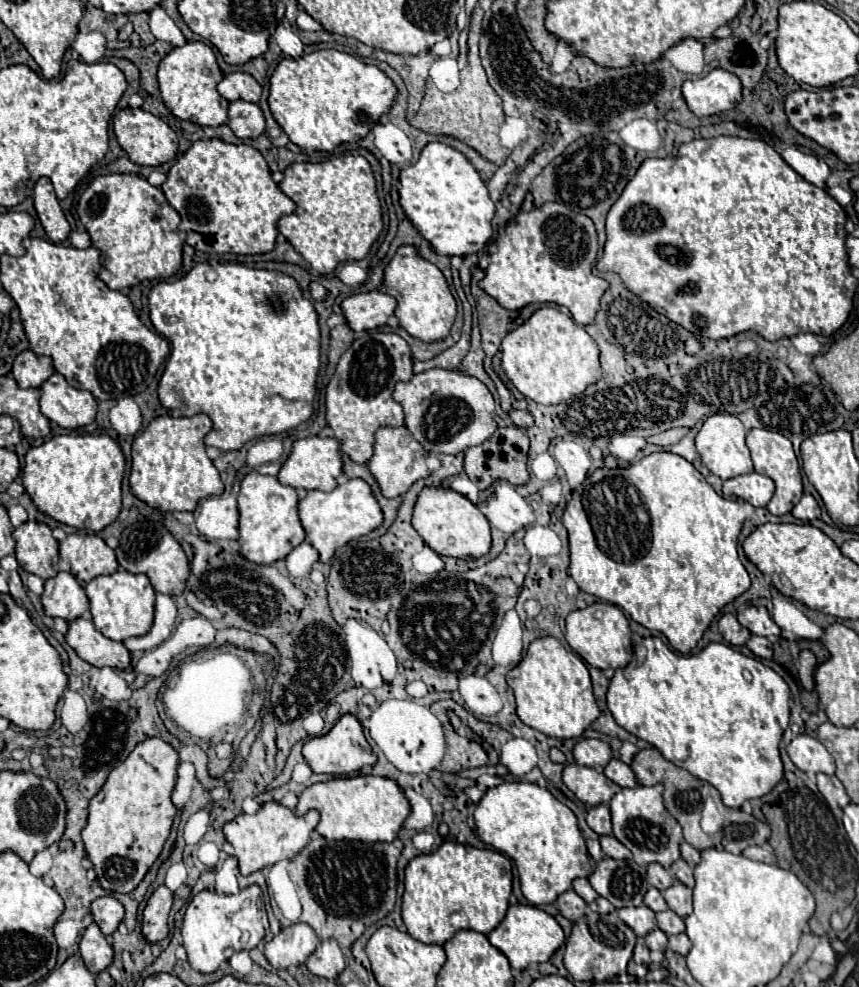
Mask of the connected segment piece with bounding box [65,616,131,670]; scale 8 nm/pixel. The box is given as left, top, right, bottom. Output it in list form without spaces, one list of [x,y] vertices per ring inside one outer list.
[[[87,616],[69,622],[69,632],[65,634],[65,640],[79,654],[79,658],[97,668],[109,666],[115,670],[127,670],[131,666],[127,648],[121,642],[113,642],[105,638],[99,630],[95,630],[93,622]]]

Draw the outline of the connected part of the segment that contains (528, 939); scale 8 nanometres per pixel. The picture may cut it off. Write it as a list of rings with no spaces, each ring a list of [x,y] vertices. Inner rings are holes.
[[[515,904],[509,906],[503,922],[489,934],[489,942],[507,956],[511,968],[525,970],[529,964],[547,962],[553,956],[553,952],[565,942],[565,936],[551,914],[531,904]]]

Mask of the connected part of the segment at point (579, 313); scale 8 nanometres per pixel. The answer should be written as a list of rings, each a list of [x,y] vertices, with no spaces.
[[[547,202],[541,208],[533,208],[529,212],[519,210],[519,214],[501,228],[495,244],[497,252],[491,254],[491,262],[479,286],[489,296],[497,298],[501,306],[505,306],[507,310],[519,310],[531,302],[553,302],[559,306],[567,306],[577,324],[593,322],[595,312],[599,310],[599,300],[609,282],[593,274],[593,264],[597,256],[597,232],[593,222],[585,214],[577,214],[557,202]]]

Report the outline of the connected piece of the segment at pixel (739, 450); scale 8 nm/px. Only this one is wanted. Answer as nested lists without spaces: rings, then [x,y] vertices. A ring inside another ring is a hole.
[[[713,414],[703,422],[703,426],[701,426],[701,430],[699,430],[697,438],[695,438],[697,452],[701,454],[703,464],[713,474],[717,474],[721,480],[753,472],[753,462],[751,462],[749,450],[745,446],[745,434],[747,434],[745,426],[733,414]]]

